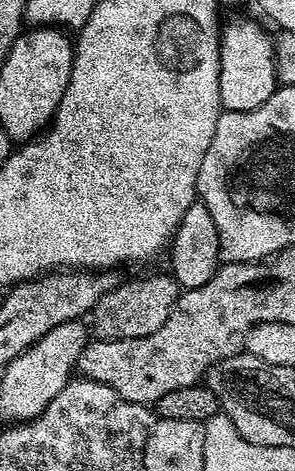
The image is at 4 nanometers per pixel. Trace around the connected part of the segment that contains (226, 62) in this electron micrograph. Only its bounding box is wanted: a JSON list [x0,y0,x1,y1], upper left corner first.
[219,16,277,112]

